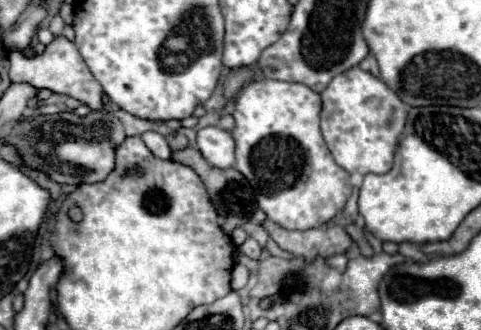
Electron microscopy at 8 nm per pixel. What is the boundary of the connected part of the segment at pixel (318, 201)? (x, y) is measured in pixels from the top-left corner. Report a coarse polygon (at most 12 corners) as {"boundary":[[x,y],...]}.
{"boundary":[[254,80],[234,168],[282,228],[330,222],[352,192],[318,92]]}

